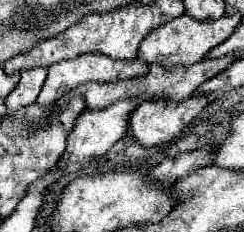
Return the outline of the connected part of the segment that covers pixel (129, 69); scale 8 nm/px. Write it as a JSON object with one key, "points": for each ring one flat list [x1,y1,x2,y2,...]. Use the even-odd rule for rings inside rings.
{"points":[[98,53,80,55,76,59,60,61,60,63,54,63,54,65,48,67,48,77,46,77,46,83,44,83,44,87,42,87,36,103,42,105,42,107,54,105,54,101,58,101,58,97,62,97,70,89,76,89,78,85,88,83,88,81,94,81,94,83,114,83,114,81,126,81,126,79,138,79,138,77,142,77,146,73,148,73,148,65,142,63,142,61,138,61,138,59,116,61,112,57,98,55]]}

